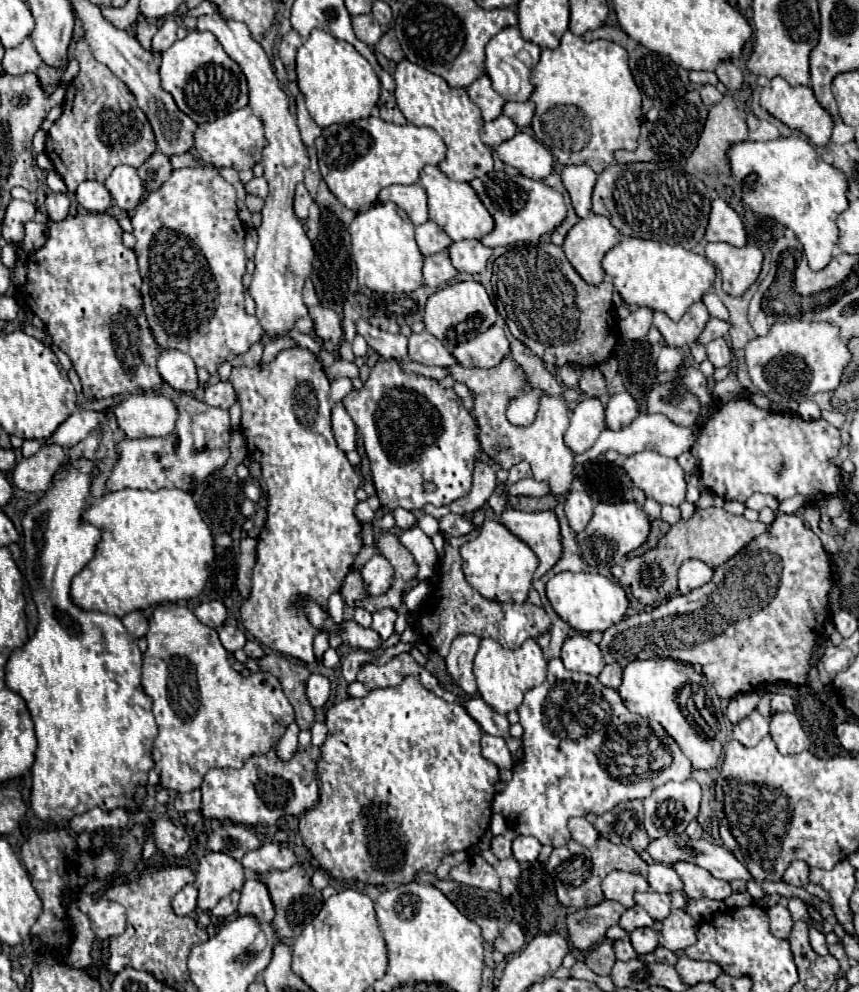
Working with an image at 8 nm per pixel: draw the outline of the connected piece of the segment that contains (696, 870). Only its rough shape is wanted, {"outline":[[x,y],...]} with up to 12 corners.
{"outline":[[690,862],[672,864],[688,898],[726,900],[732,888]]}

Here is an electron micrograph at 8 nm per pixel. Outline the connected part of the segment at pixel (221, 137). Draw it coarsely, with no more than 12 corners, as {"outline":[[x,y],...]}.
{"outline":[[250,106],[194,134],[204,164],[250,170],[266,136]]}

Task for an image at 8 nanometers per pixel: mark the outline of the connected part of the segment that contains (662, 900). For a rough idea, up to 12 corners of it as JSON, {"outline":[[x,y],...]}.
{"outline":[[636,892],[634,900],[654,920],[670,916],[670,896]]}

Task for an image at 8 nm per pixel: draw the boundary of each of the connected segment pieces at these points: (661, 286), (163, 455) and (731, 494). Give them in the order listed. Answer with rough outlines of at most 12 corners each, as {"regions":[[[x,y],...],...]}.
{"regions":[[[622,238],[602,268],[626,304],[676,322],[716,278],[682,246]],[[180,394],[170,436],[124,438],[106,490],[192,492],[230,456],[230,418]],[[734,398],[692,456],[724,500],[842,490],[838,428]]]}

